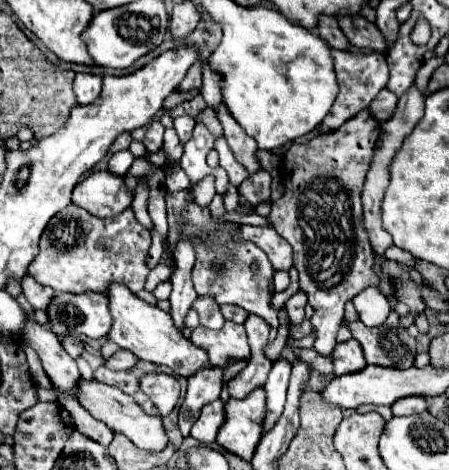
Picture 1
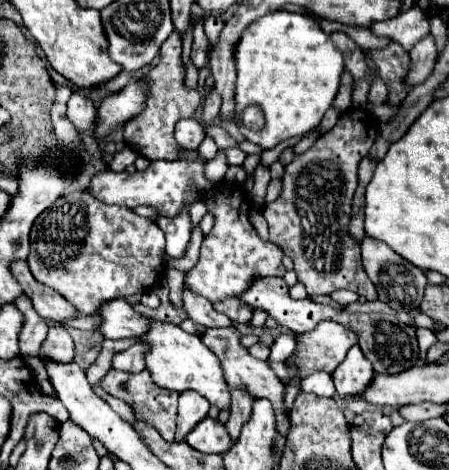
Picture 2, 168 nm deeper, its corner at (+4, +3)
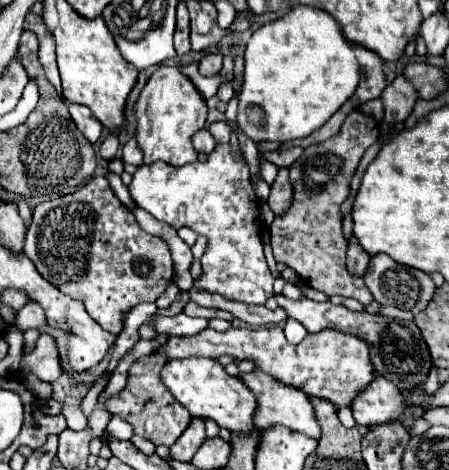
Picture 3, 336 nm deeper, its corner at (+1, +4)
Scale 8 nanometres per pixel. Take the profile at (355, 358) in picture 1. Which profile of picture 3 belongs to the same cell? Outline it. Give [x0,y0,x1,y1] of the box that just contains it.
[352,374,406,430]

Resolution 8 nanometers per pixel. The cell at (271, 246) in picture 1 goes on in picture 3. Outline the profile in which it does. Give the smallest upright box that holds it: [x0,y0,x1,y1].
[128,144,274,304]

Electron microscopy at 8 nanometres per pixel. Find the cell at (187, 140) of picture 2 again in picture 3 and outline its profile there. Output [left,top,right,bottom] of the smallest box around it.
[194,130,216,154]

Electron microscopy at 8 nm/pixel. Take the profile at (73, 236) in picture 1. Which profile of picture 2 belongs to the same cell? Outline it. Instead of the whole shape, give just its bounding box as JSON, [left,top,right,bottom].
[27,191,165,315]

